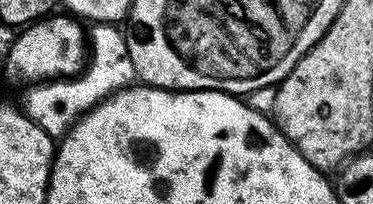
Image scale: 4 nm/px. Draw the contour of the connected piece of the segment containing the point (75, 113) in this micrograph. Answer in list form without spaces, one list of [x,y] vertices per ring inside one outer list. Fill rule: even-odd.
[[[101,25],[91,35],[91,62],[87,70],[75,80],[57,79],[28,88],[29,93],[23,102],[27,116],[37,123],[48,135],[61,137],[72,128],[73,124],[87,111],[93,110],[98,103],[114,94],[118,89],[134,82],[133,62],[129,56],[129,45],[124,34],[116,26]],[[94,43],[94,47],[93,47]],[[93,59],[93,64],[92,63]]]

